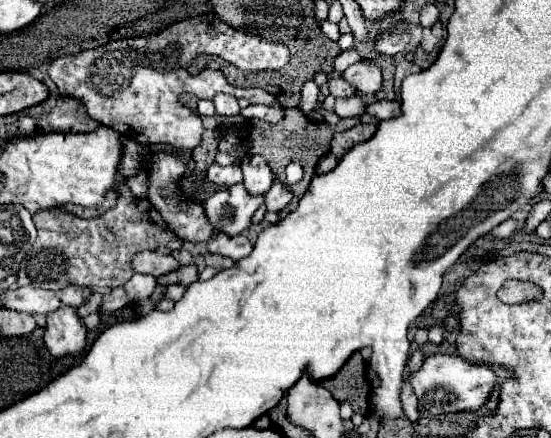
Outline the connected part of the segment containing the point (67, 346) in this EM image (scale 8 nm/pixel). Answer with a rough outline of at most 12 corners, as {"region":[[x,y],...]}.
{"region":[[71,307],[47,315],[53,357],[85,349],[87,327]]}

